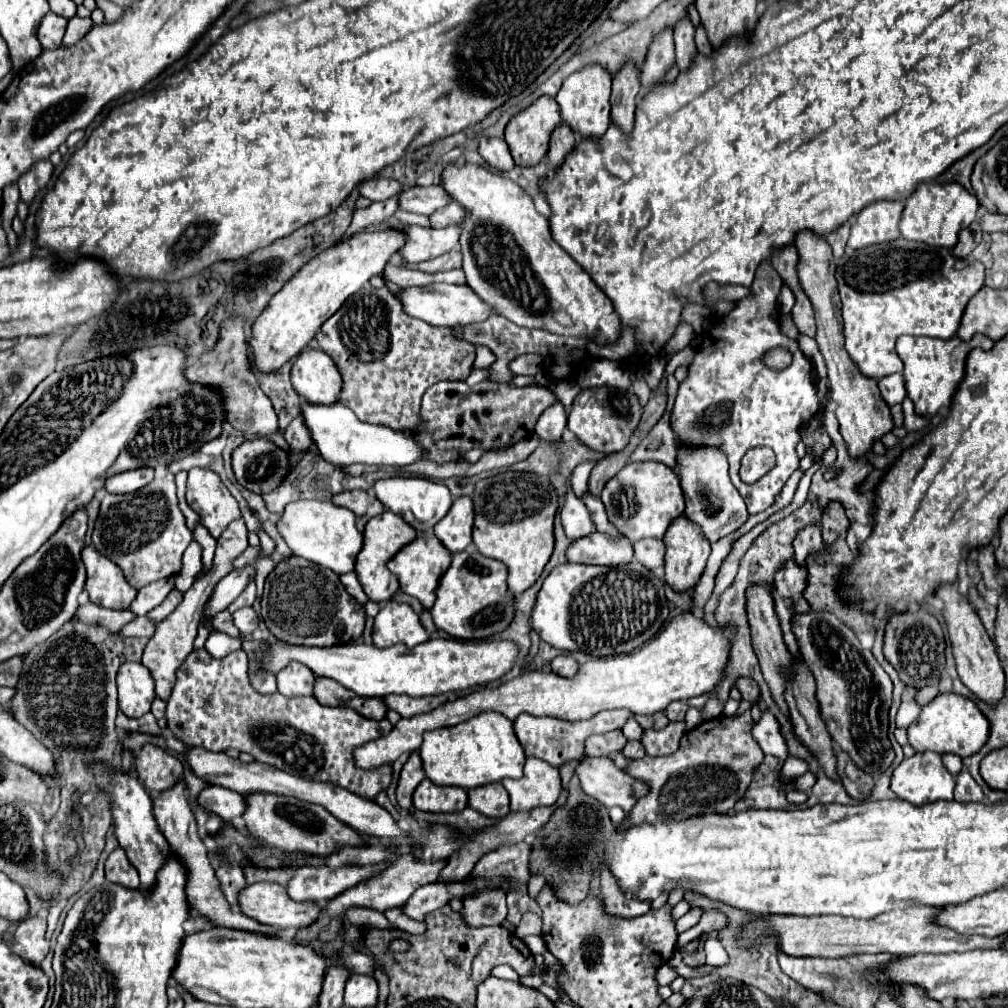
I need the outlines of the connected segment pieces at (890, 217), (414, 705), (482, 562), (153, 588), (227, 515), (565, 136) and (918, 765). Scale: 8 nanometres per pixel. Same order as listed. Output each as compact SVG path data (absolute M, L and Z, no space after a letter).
M873 202L863 208L855 224L851 226L851 236L847 246L857 250L877 242L889 242L899 238L899 220L903 212L903 202Z
M385 696L383 702L387 708L399 712L403 718L411 718L423 712L429 712L431 708L437 708L443 704L447 698L445 696L423 696L423 698L411 698L411 696Z
M473 544L467 552L455 552L449 570L443 574L431 616L439 630L459 640L483 640L503 632L515 618L515 598L507 588L507 566L483 556Z
M163 578L163 580L157 580L157 582L147 584L147 586L143 586L137 592L137 598L133 600L133 604L131 604L129 610L133 610L137 616L145 616L155 606L159 606L173 588L175 588L173 578Z
M191 468L187 478L187 504L201 516L201 524L219 538L229 522L241 518L239 504L221 478L205 468Z
M563 122L551 134L551 144L549 144L549 152L547 152L547 158L549 158L551 166L559 168L559 164L563 162L563 158L567 158L567 154L573 150L573 146L575 146L575 134Z
M919 752L905 758L893 770L891 790L897 794L897 798L923 806L935 800L951 800L955 778L943 766L939 754Z

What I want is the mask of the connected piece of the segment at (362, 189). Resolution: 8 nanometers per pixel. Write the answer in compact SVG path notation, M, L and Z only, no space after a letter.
M375 176L371 180L363 180L359 186L357 186L359 194L369 198L371 202L381 202L381 200L387 200L387 198L393 198L401 192L401 184L393 178L383 178L383 176Z

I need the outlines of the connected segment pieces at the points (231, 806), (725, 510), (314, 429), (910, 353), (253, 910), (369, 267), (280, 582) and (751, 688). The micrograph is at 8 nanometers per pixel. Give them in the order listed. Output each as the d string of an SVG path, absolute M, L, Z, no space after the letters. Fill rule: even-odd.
M219 786L203 788L197 796L197 804L217 814L223 822L237 820L245 812L243 796L239 792L233 792L229 788L219 788Z
M703 448L703 452L679 452L679 478L681 478L681 488L685 494L685 516L695 522L705 538L713 544L719 538L725 538L733 534L739 526L745 524L747 520L747 508L743 504L743 498L739 492L735 492L735 486L731 484L727 476L727 456L723 456L717 448Z
M301 402L301 418L311 432L313 442L317 444L321 456L339 466L349 464L389 464L389 466L407 466L423 458L423 452L415 440L399 430L391 430L381 424L369 424L361 422L351 410L347 410L343 404L311 404Z
M975 334L969 342L963 342L957 336L947 338L947 340L901 336L897 340L897 354L904 364L903 376L905 376L906 393L915 404L915 414L919 414L919 416L931 414L933 416L941 408L949 408L955 388L959 386L963 372L965 372L967 354L977 346L983 350L991 350L993 342L983 334Z
M255 882L239 892L239 908L245 916L275 928L305 928L319 914L313 902L293 902L287 890L275 882Z
M381 226L377 230L367 230L357 238L343 240L331 246L327 252L321 252L305 264L283 288L277 292L261 316L253 322L249 356L253 370L269 374L277 372L285 362L299 356L303 348L315 338L323 322L357 290L369 282L371 276L383 272L385 264L393 254L403 246L403 234Z
M291 556L267 576L261 618L271 634L287 644L331 646L355 642L365 628L365 610L347 594L339 576L315 562Z
M737 678L735 686L743 694L743 700L757 700L759 698L759 686L753 678Z

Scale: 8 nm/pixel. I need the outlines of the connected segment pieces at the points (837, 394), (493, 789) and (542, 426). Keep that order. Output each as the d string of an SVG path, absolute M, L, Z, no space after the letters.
M799 232L795 246L801 254L799 262L799 280L803 284L803 290L807 292L813 308L815 308L815 320L817 320L817 344L825 358L827 370L829 370L829 386L831 386L831 398L835 402L837 420L841 426L841 434L847 442L851 456L863 456L877 438L881 438L885 432L893 430L893 418L889 412L889 406L879 394L877 380L867 378L861 374L861 370L855 366L855 362L849 358L845 350L845 336L843 336L843 316L841 316L841 298L837 292L837 280L835 280L835 262L831 254L831 246L825 238L815 236L813 232Z
M501 782L471 788L467 790L467 794L469 794L469 806L485 816L503 818L509 814L509 794Z
M555 402L553 406L549 406L539 416L539 422L535 426L535 434L537 434L539 440L557 442L557 440L561 440L565 426L567 426L567 412L565 412L561 402Z

